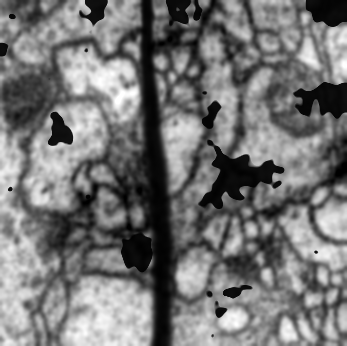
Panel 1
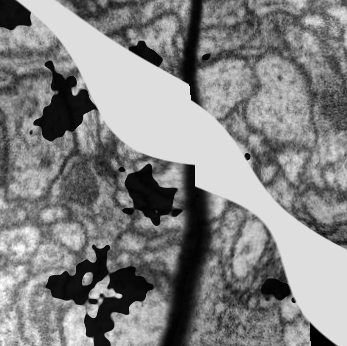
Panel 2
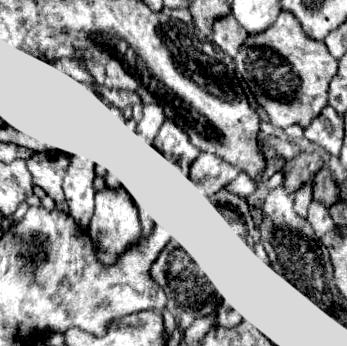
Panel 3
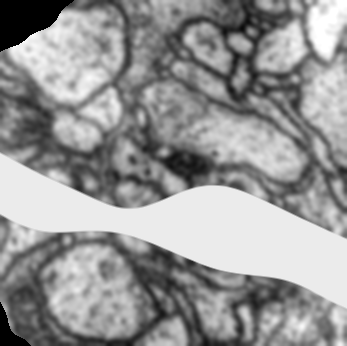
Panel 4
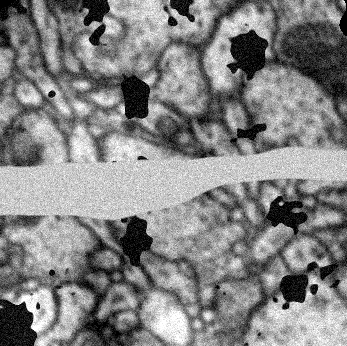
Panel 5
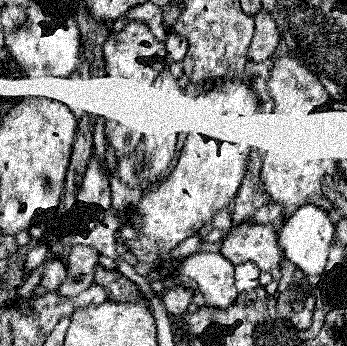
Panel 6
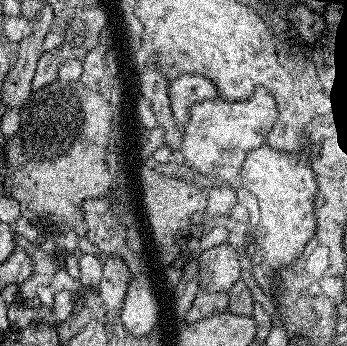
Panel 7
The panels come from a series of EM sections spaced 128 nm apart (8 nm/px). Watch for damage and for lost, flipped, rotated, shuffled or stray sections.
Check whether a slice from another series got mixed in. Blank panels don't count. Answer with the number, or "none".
3

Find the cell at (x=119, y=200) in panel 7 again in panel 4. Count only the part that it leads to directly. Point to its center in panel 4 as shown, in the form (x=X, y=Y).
(x=198, y=78)

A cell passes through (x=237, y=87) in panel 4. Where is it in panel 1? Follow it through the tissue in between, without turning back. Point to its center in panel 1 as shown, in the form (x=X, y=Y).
(x=233, y=241)

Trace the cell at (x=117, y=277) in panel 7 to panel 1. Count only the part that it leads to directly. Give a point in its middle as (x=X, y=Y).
(x=213, y=231)

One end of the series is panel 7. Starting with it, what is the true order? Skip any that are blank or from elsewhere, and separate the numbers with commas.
7, 1, 5, 4, 6, 2

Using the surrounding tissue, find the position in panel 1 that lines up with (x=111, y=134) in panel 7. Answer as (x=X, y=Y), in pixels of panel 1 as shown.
(x=228, y=112)

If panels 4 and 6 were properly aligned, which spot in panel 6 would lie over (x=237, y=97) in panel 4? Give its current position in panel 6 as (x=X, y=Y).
(x=205, y=239)

